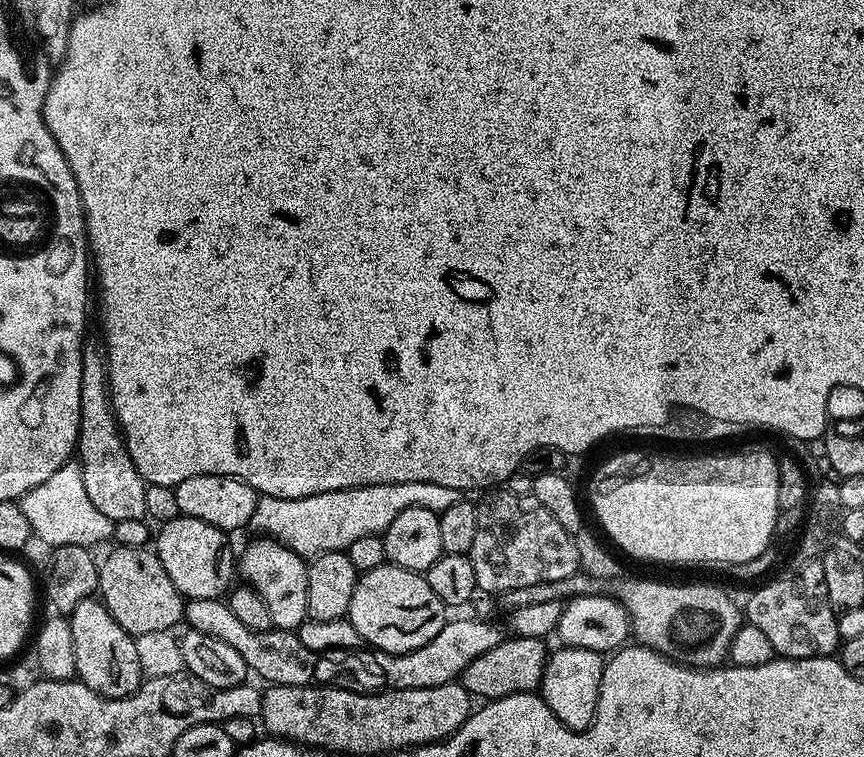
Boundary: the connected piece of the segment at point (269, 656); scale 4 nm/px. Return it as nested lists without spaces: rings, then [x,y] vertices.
[[[223,599],[188,600],[184,606],[184,620],[191,631],[210,634],[210,638],[226,642],[226,646],[232,647],[242,657],[242,662],[246,662],[249,673],[256,675],[257,672],[265,680],[265,685],[307,687],[313,681],[317,653],[307,650],[295,631],[283,632],[275,626],[269,632],[250,630],[250,626],[245,626]]]

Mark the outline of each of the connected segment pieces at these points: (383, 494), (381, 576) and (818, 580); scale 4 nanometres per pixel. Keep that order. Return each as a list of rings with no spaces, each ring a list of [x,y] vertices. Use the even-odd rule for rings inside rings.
[[[438,482],[375,484],[314,494],[310,498],[263,496],[257,499],[249,529],[256,531],[256,534],[276,539],[302,557],[315,558],[324,552],[343,552],[350,546],[350,542],[358,538],[381,535],[388,529],[390,522],[394,522],[394,518],[402,514],[402,510],[422,506],[439,514],[449,506],[454,506],[454,502],[461,498],[461,489],[438,486]]]
[[[385,562],[382,566],[378,566],[378,570],[365,572],[357,579],[354,598],[350,598],[346,618],[352,623],[354,630],[358,630],[361,641],[365,645],[373,644],[373,649],[384,652],[402,653],[426,646],[442,630],[446,621],[444,612],[446,613],[446,606],[440,601],[438,594],[430,590],[427,579],[421,573],[411,572],[405,568],[399,568],[396,564]]]
[[[822,560],[818,564],[797,563],[797,568],[788,568],[777,580],[762,585],[748,600],[746,620],[766,633],[773,653],[780,658],[832,656],[842,644],[838,612],[826,594]]]

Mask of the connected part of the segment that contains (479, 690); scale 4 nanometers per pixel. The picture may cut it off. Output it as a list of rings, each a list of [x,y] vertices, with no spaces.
[[[518,635],[505,638],[500,645],[494,646],[492,650],[487,650],[470,662],[461,673],[459,683],[463,684],[464,689],[473,698],[484,696],[485,701],[497,700],[515,692],[536,692],[548,665],[550,648],[546,645],[544,640],[538,638]]]

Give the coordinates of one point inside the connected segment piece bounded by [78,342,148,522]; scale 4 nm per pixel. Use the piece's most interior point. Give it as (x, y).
(112, 481)

